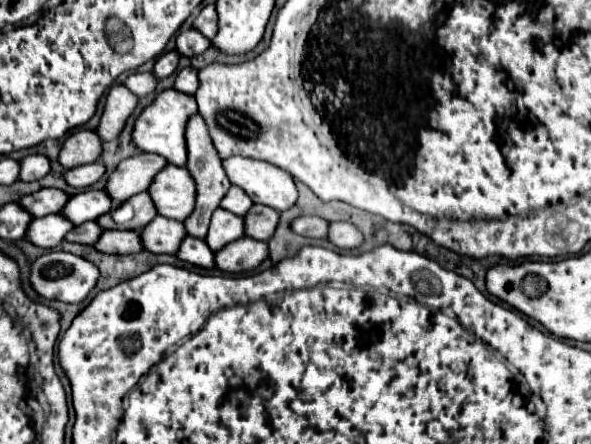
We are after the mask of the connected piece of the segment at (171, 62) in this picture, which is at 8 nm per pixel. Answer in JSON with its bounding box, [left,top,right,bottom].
[154,50,180,78]

